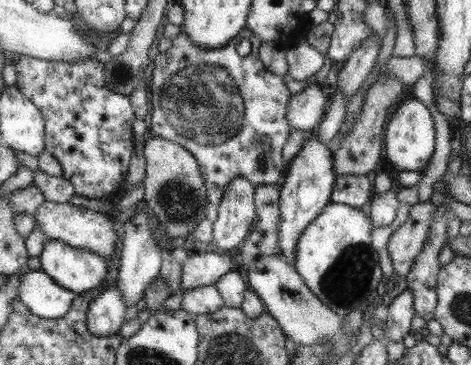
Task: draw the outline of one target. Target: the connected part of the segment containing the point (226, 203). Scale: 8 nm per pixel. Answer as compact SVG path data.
M235 178L226 189L218 220L214 226L214 242L225 251L245 242L258 220L255 202L257 188L247 178Z

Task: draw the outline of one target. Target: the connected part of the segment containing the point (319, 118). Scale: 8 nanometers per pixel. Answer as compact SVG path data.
M316 79L309 86L293 95L287 110L287 121L294 130L301 130L306 135L316 129L324 120L330 98L325 96Z

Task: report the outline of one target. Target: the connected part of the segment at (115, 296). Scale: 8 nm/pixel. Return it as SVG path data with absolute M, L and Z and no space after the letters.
M117 286L105 288L88 310L88 330L99 337L120 333L127 316L125 296Z

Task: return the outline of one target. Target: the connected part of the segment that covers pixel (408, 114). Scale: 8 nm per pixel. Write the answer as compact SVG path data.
M414 98L401 102L392 111L385 132L385 162L398 171L421 172L430 165L436 151L436 119L425 103Z

